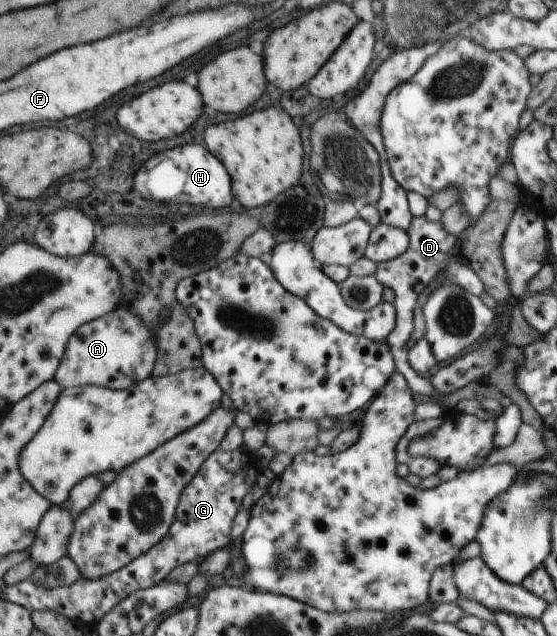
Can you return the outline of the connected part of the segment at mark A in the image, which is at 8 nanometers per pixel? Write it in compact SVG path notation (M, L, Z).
M126 305L121 306L118 310L98 318L98 320L89 322L87 325L80 326L76 334L68 342L68 348L62 358L62 364L56 373L56 380L63 389L74 388L77 386L96 385L114 390L128 390L137 382L144 382L154 375L156 363L160 358L160 350L156 344L156 335L151 334L151 329L144 321L142 316L132 314Z

